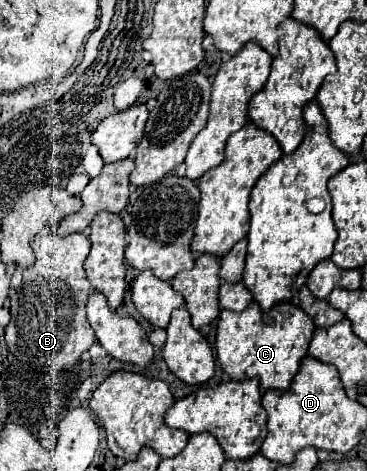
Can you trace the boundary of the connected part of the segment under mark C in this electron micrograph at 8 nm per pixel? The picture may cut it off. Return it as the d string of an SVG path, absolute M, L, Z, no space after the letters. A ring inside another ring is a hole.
M251 302L245 312L221 312L217 328L217 358L223 372L237 382L257 378L263 390L289 390L301 360L307 356L307 344L315 332L311 318L293 304L277 304L267 312L269 324L259 304Z

